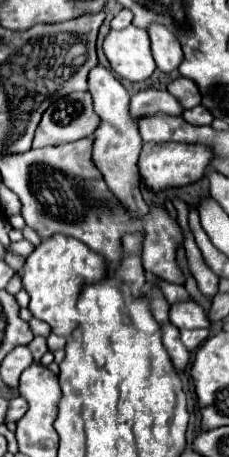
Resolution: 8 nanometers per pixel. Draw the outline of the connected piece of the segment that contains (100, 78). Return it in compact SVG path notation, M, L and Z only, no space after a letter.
M96 65L88 75L88 91L94 97L94 111L100 117L100 125L94 131L94 163L104 173L110 191L136 215L146 215L146 201L142 197L142 179L138 171L138 157L142 139L136 121L130 117L130 93L120 81L102 65Z

